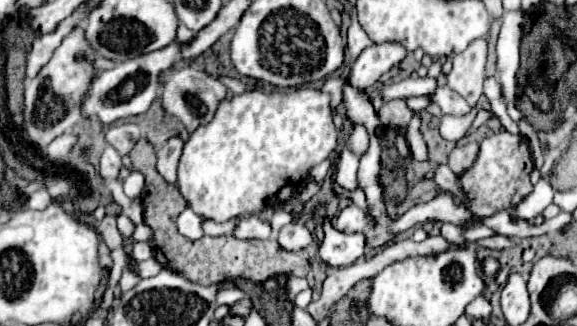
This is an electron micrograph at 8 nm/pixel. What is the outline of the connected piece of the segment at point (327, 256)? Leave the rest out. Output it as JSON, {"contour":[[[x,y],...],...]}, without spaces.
{"contour":[[[323,220],[325,240],[319,246],[319,256],[325,264],[333,268],[351,266],[359,256],[363,256],[363,234],[343,234],[331,226],[331,220]]]}

